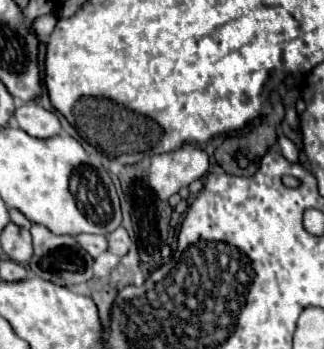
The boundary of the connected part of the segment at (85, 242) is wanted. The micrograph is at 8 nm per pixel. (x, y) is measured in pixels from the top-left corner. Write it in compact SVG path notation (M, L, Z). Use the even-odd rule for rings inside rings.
M79 233L75 235L77 243L91 255L97 257L107 249L107 239L103 235L91 235L91 233Z

